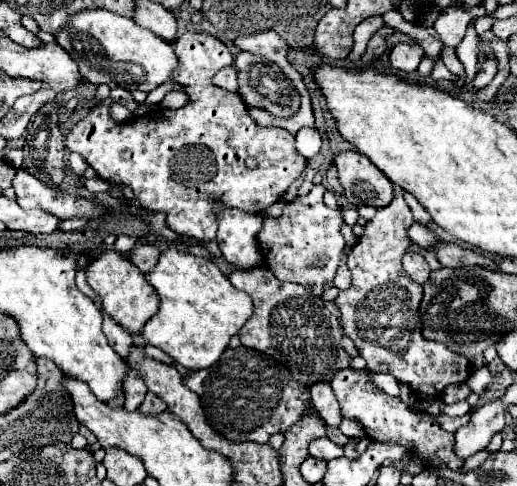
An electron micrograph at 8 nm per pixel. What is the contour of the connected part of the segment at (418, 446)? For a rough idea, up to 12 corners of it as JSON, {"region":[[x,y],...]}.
{"region":[[368,370],[330,384],[344,418],[370,440],[400,444],[452,470],[454,434],[376,388]]}

